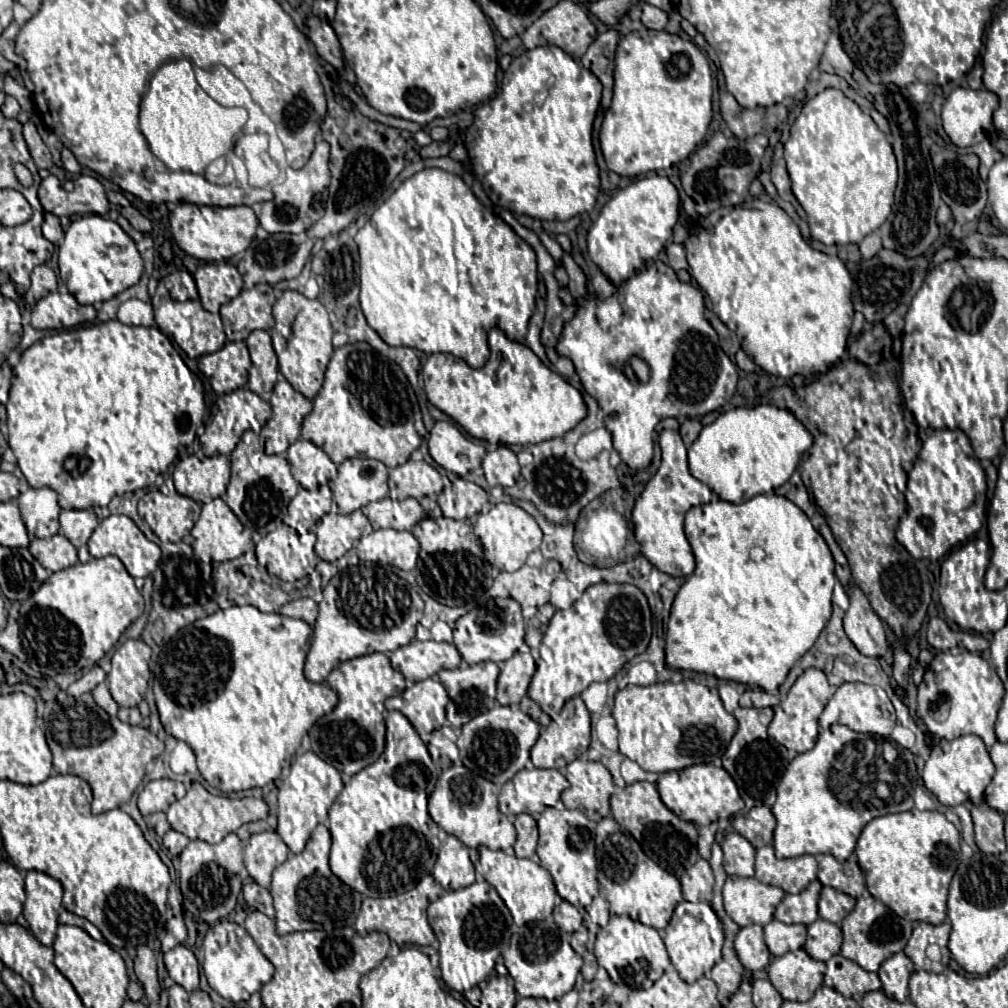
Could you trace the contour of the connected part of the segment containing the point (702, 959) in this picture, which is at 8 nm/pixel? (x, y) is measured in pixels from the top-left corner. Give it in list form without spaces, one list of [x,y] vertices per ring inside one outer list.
[[[682,901],[675,908],[673,918],[665,930],[665,946],[681,978],[685,982],[695,982],[722,959],[723,924],[708,903],[698,902],[692,906],[691,902]]]

